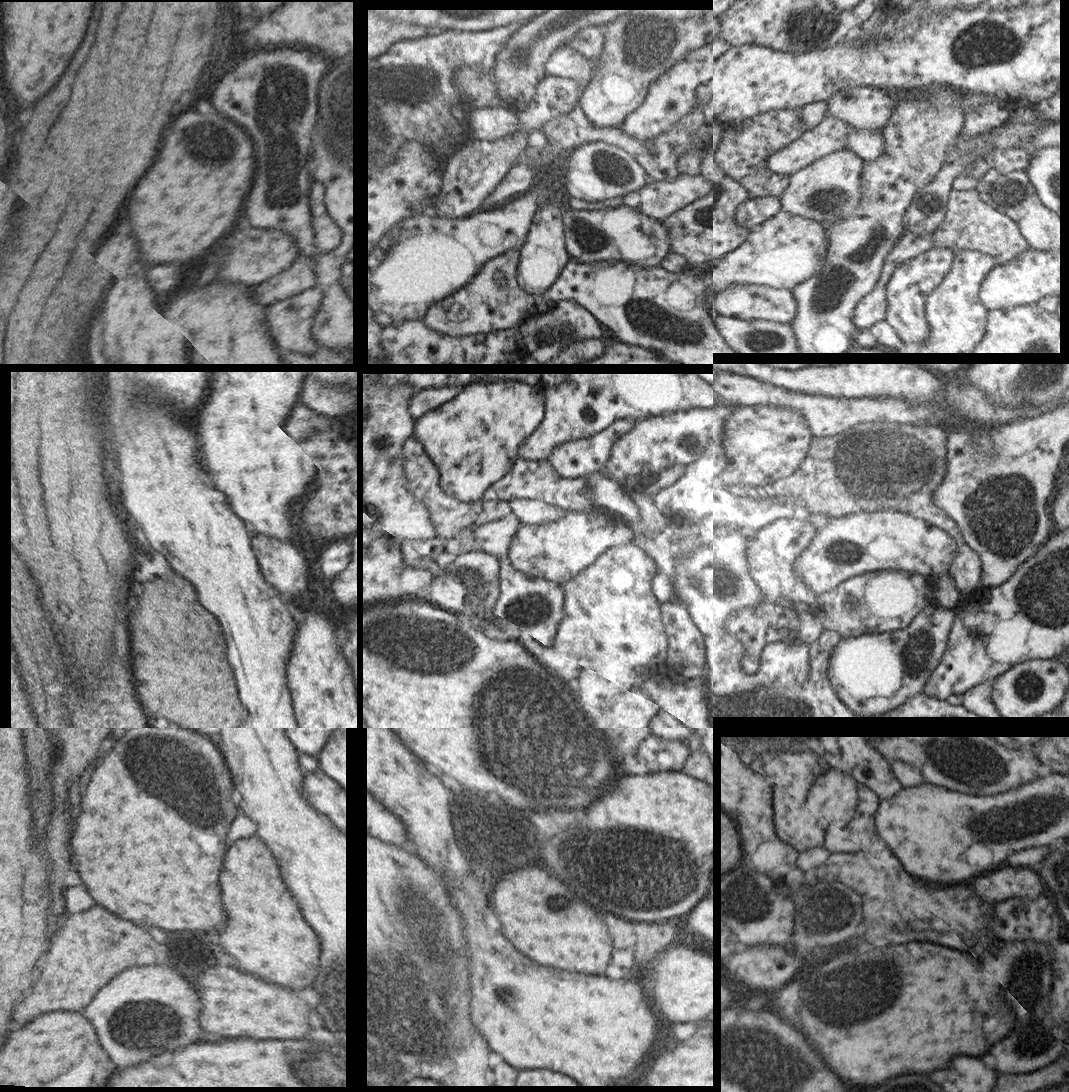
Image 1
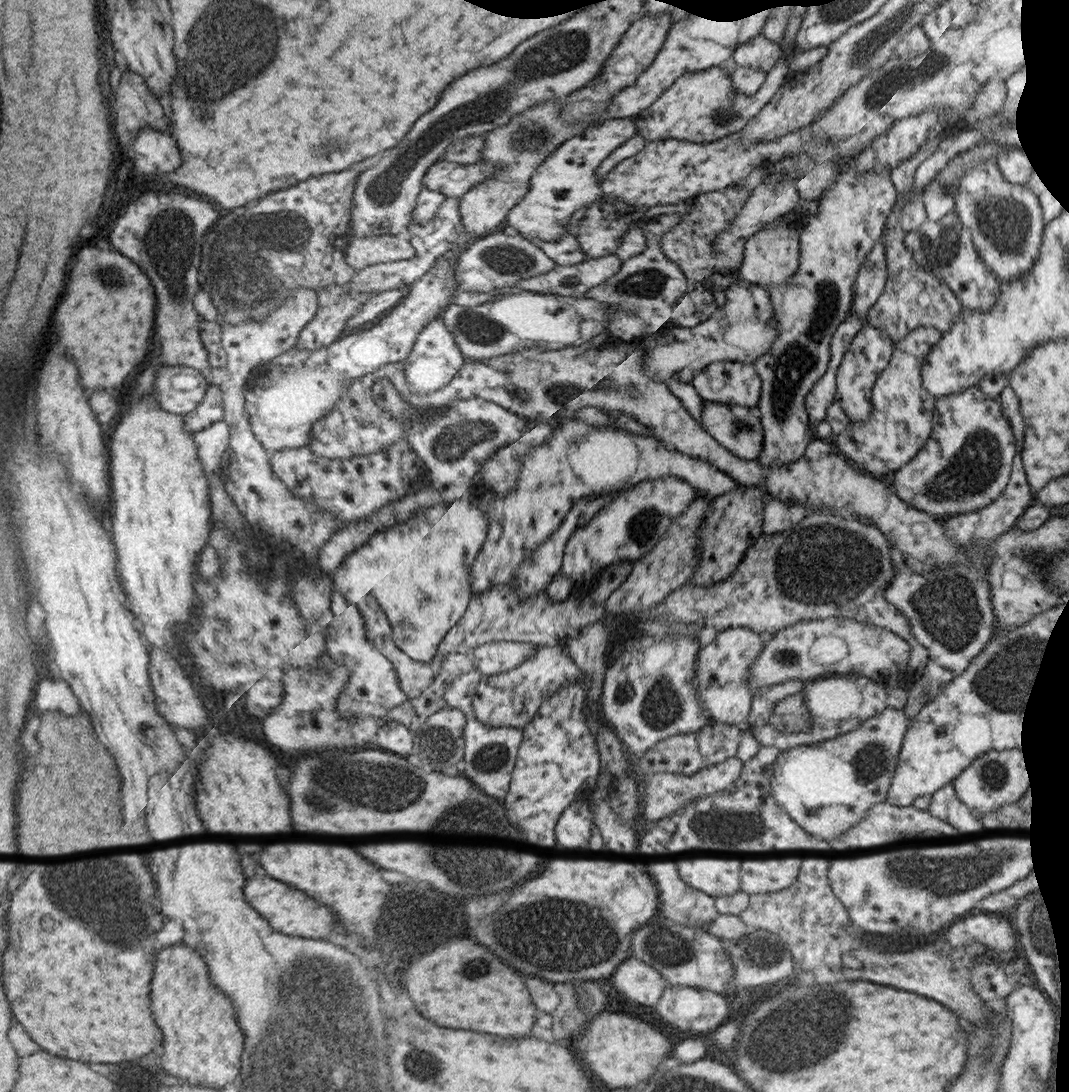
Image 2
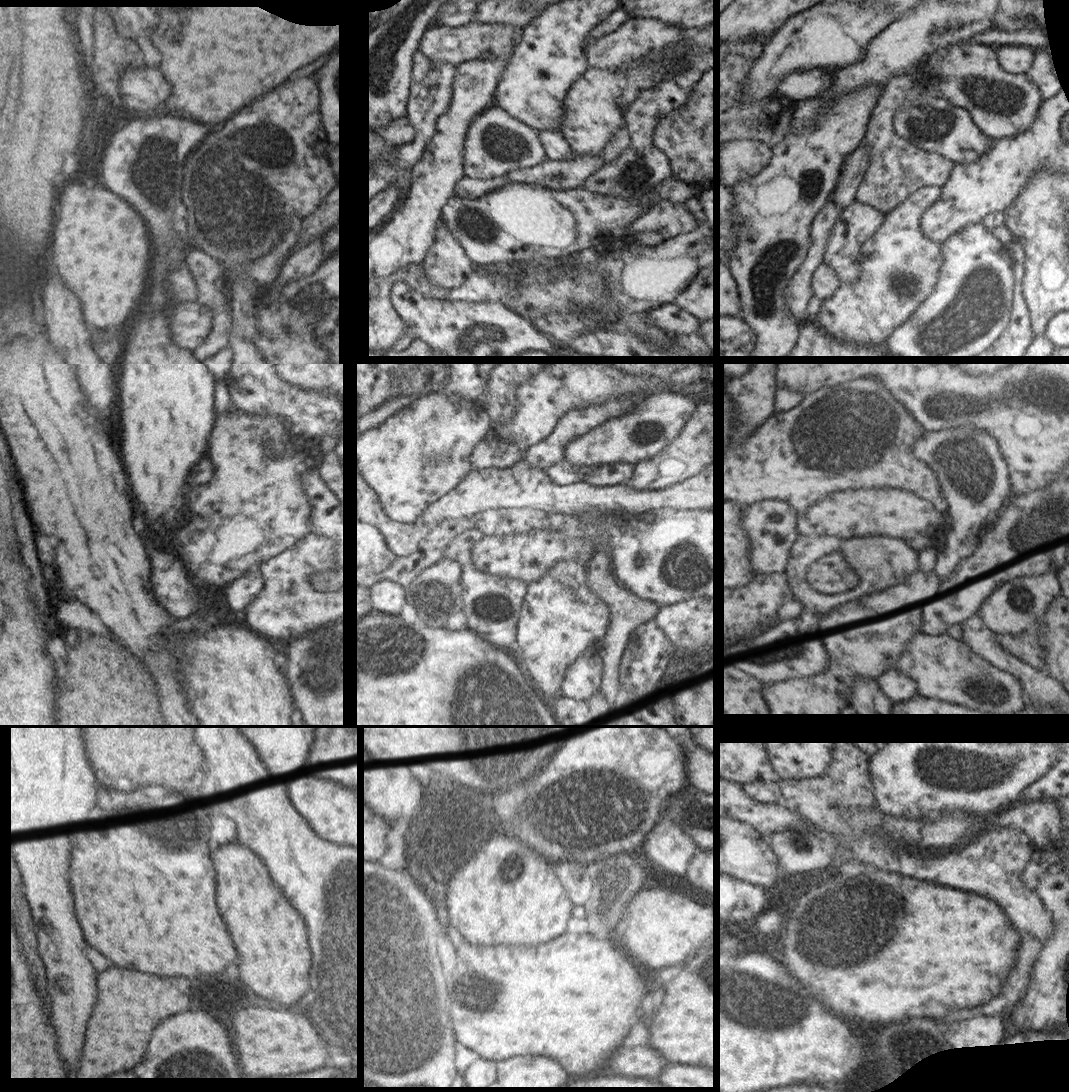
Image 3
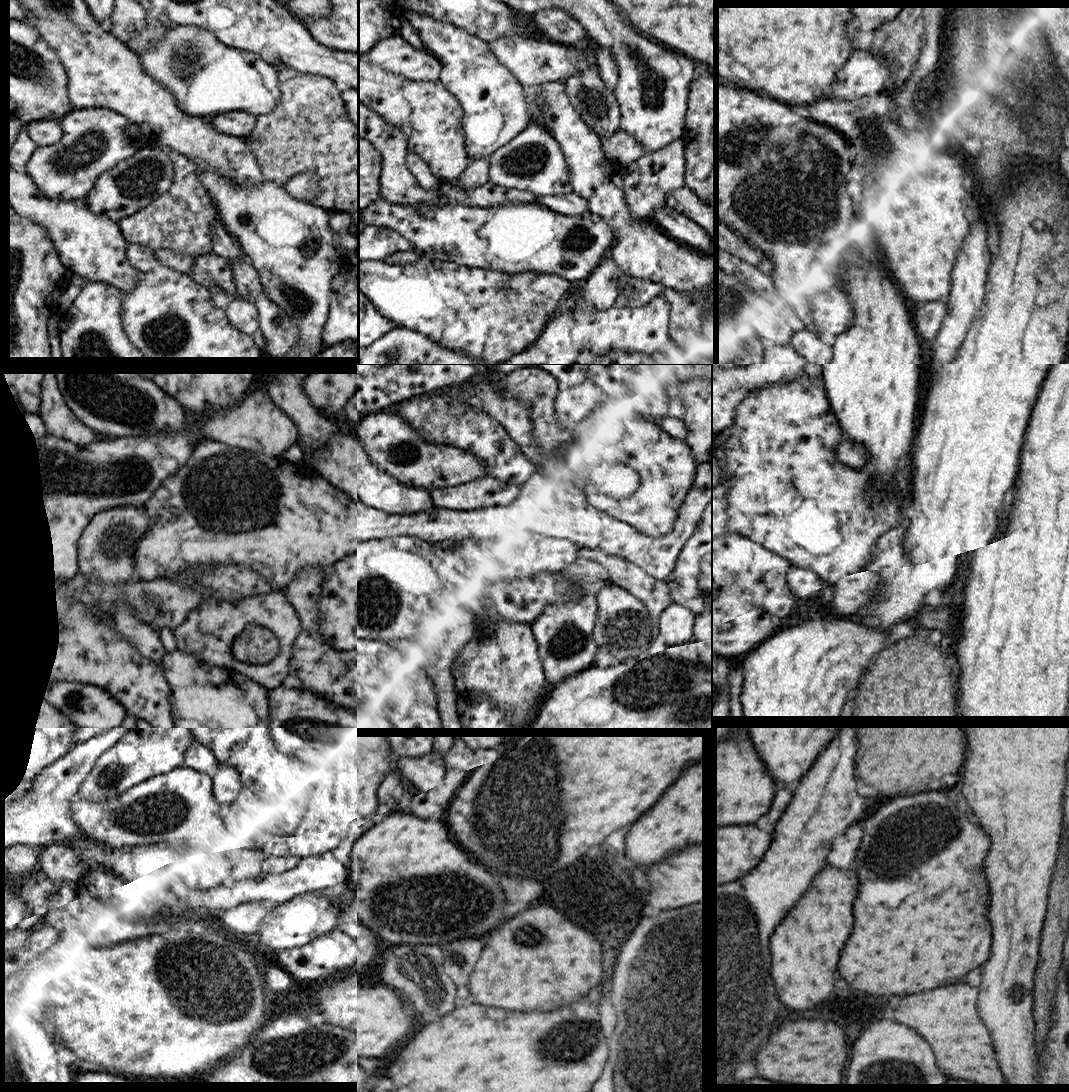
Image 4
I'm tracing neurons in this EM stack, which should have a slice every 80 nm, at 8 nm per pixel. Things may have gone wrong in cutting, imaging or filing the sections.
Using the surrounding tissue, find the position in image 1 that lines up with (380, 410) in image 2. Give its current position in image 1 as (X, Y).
(493, 294)

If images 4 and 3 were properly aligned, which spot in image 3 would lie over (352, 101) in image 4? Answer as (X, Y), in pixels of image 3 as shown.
(687, 83)

